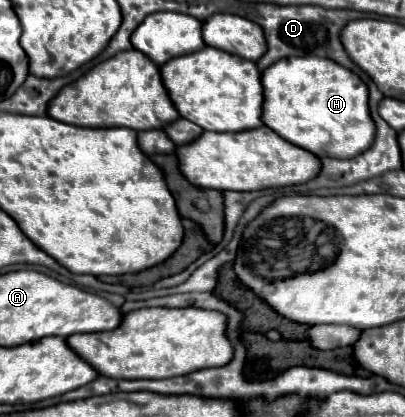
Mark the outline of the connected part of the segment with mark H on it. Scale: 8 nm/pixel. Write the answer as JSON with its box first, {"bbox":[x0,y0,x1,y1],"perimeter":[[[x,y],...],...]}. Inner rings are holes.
{"bbox":[263,56,375,158],"perimeter":[[[317,56],[307,58],[287,58],[271,64],[263,72],[263,94],[267,100],[263,100],[263,124],[269,126],[273,132],[277,132],[283,140],[323,158],[323,156],[335,156],[335,158],[351,158],[359,152],[365,152],[375,136],[375,124],[369,116],[367,108],[367,86],[361,82],[357,74],[351,70]]]}

